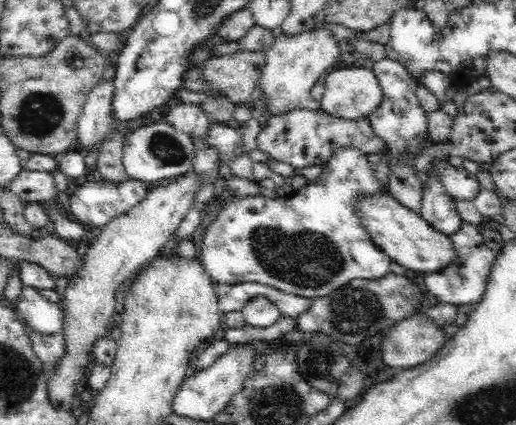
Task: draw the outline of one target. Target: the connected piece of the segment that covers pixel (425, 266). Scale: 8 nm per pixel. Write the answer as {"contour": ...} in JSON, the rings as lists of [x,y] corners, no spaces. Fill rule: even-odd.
{"contour":[[[381,195],[361,199],[356,207],[358,207],[363,224],[371,232],[372,239],[382,247],[393,262],[404,266],[408,270],[408,274],[410,272],[436,273],[460,262],[456,245],[450,236],[437,230],[412,209],[399,204],[394,197]]]}

